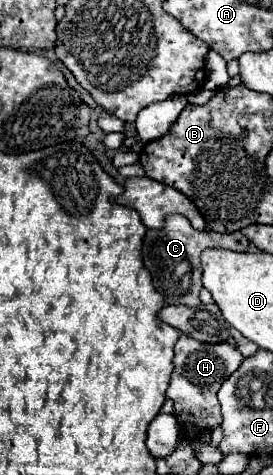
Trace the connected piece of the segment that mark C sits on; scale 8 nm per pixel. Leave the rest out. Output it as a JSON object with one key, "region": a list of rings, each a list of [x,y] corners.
{"region":[[[173,215],[167,217],[165,227],[161,231],[149,229],[143,241],[143,261],[153,277],[155,289],[165,297],[167,305],[187,305],[197,307],[201,305],[199,293],[201,285],[201,251],[211,247],[227,247],[231,251],[247,251],[249,241],[243,233],[217,233],[217,231],[197,231],[191,227],[187,217]]]}

